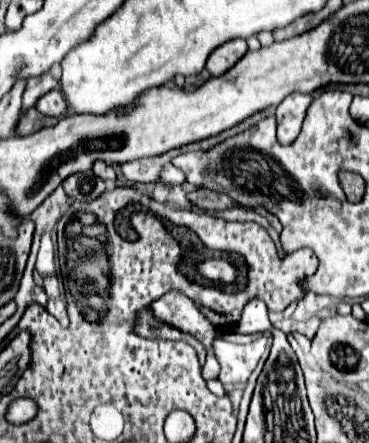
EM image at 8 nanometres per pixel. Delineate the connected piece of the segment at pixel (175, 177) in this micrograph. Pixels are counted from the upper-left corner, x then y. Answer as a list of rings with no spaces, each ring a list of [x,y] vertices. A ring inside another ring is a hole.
[[[167,163],[161,171],[161,181],[167,183],[167,185],[173,185],[173,183],[183,183],[185,181],[185,173],[181,169],[177,169],[173,163]]]

